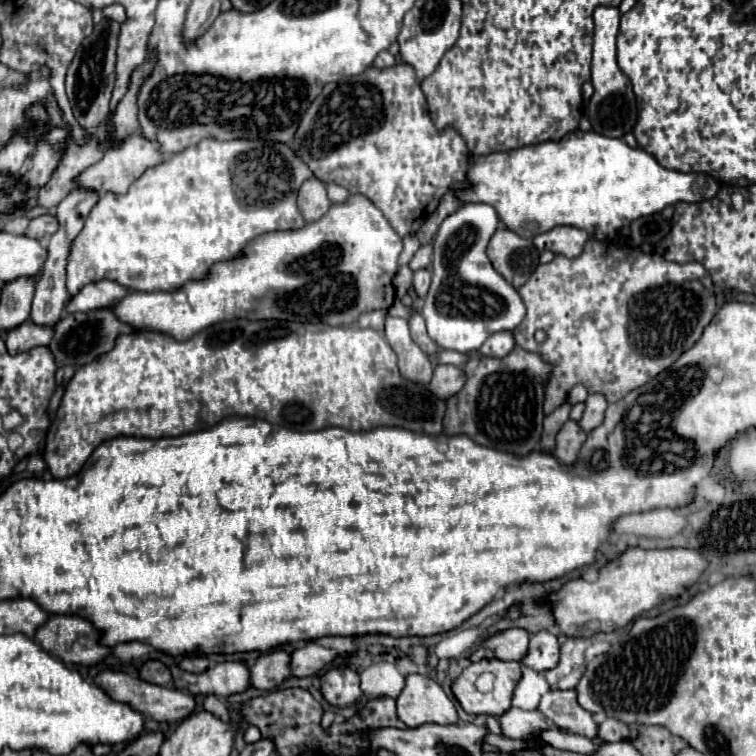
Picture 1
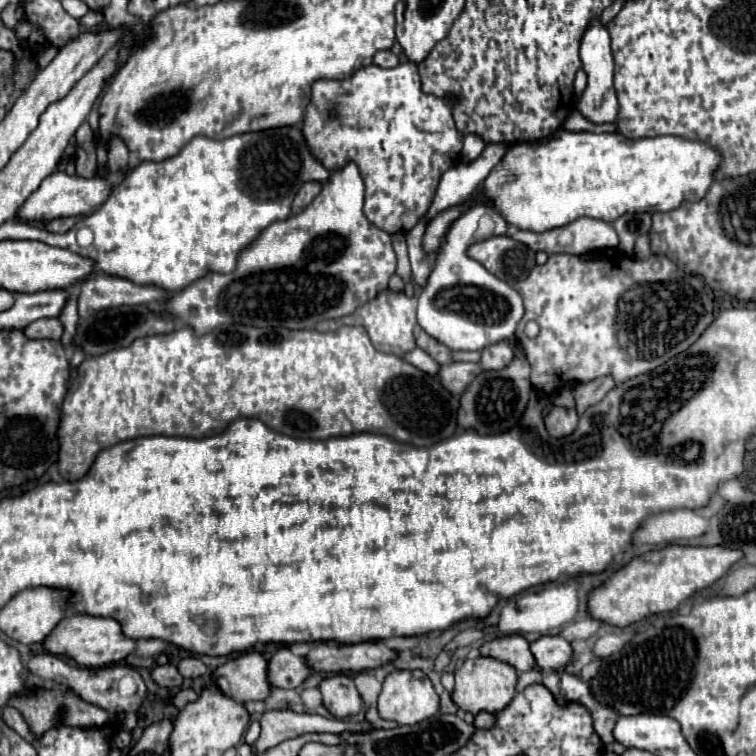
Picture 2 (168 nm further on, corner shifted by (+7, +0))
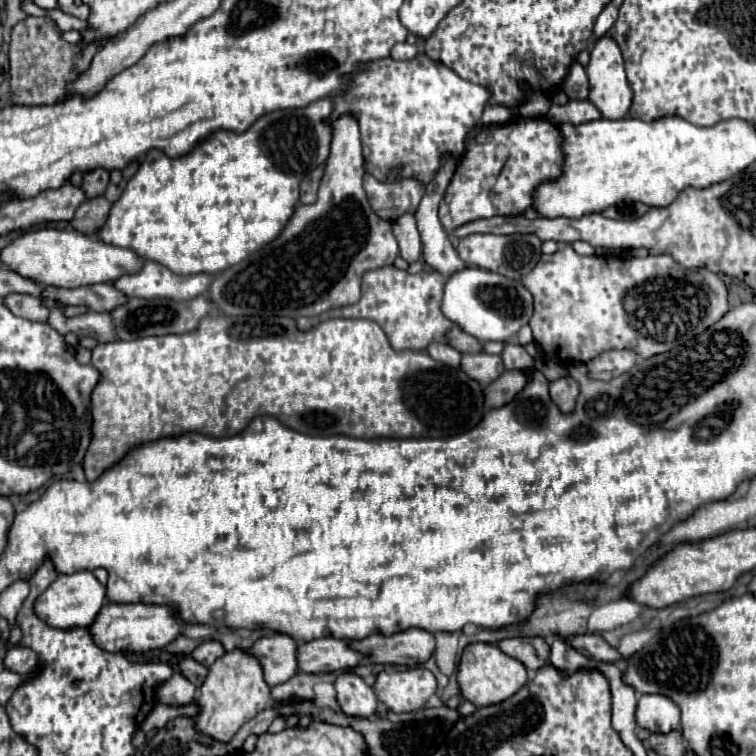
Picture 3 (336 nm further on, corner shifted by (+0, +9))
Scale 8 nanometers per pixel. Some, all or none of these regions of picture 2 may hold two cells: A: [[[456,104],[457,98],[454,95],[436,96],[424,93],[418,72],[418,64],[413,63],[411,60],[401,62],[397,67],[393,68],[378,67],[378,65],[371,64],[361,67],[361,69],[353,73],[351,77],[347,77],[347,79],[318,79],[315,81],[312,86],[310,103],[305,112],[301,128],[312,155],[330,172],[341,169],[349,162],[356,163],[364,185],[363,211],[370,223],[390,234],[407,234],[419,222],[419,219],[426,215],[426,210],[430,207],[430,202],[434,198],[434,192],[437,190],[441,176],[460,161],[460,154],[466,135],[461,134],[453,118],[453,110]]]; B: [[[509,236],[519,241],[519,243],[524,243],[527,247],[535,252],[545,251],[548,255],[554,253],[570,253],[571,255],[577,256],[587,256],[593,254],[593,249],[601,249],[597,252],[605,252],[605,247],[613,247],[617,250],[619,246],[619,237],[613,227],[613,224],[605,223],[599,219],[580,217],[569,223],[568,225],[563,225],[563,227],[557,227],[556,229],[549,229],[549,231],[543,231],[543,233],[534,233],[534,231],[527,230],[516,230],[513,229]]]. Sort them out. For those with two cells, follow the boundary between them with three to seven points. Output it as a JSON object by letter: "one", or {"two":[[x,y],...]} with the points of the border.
{"A":"one","B":"one"}

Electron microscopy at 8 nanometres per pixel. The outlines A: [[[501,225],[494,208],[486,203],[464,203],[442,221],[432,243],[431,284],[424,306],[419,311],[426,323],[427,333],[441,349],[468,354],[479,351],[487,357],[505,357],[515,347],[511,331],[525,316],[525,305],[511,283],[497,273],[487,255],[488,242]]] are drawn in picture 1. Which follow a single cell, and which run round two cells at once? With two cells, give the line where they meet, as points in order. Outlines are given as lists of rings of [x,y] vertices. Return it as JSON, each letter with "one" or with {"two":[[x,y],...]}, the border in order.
{"A":{"two":[[510,332],[508,330],[496,331],[479,347],[479,350]]}}

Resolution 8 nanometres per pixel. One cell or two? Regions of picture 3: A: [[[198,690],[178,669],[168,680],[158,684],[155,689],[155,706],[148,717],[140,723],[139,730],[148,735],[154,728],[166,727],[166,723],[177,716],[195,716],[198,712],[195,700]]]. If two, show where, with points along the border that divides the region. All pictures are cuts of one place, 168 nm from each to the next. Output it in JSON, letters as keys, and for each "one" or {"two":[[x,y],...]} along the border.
{"A":{"two":[[192,701],[185,705],[155,703]]}}

